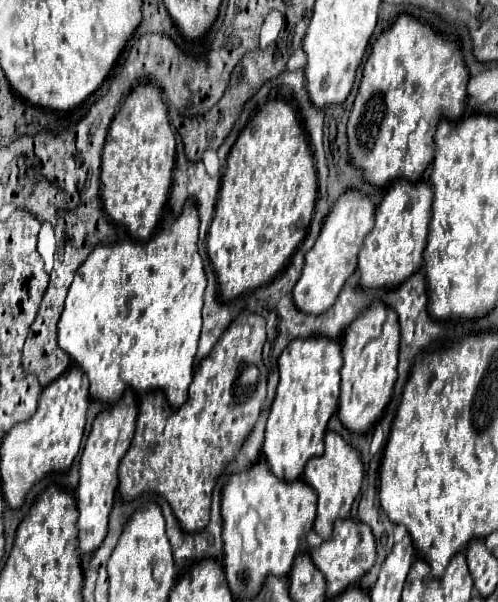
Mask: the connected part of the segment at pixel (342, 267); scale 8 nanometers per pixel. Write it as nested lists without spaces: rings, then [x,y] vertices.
[[[347,188],[345,194],[333,204],[331,212],[327,214],[321,232],[313,244],[313,248],[305,256],[305,266],[299,282],[293,288],[295,306],[307,314],[321,314],[335,302],[337,294],[341,292],[347,278],[357,268],[357,254],[363,246],[365,236],[373,230],[375,222],[375,206],[361,190]]]

